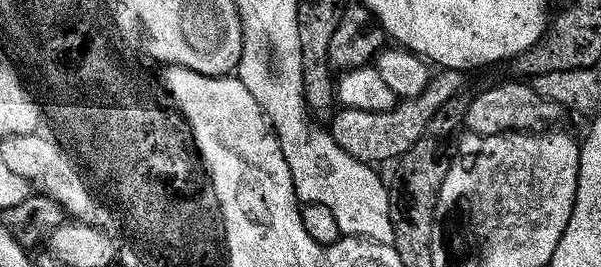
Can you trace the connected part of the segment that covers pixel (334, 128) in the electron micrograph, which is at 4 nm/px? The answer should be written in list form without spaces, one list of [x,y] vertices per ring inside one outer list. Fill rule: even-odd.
[[[446,68],[438,73],[438,76],[436,73],[430,79],[429,86],[423,94],[402,99],[389,112],[340,107],[330,119],[330,136],[346,153],[365,164],[380,166],[379,164],[384,160],[396,161],[404,152],[411,150],[411,146],[415,146],[415,142],[419,142],[419,134],[423,134],[423,130],[435,114],[435,110],[439,110],[439,106],[443,106],[443,102],[447,102],[452,96],[456,96],[462,91],[462,73],[458,69]]]

